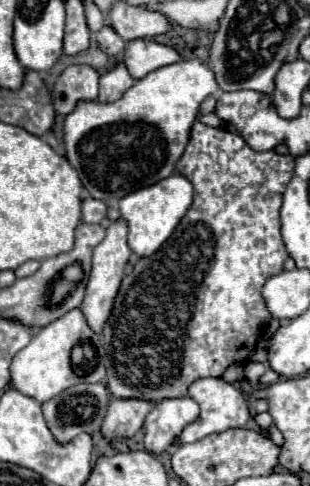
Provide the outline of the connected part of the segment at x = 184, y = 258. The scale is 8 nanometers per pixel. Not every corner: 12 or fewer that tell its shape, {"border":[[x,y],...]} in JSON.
{"border":[[194,122],[194,202],[122,280],[114,398],[248,364],[294,158]]}

